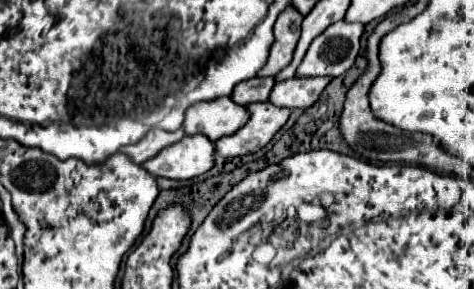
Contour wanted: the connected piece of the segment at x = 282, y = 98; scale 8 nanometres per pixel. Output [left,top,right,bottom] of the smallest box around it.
[270,77,330,109]

